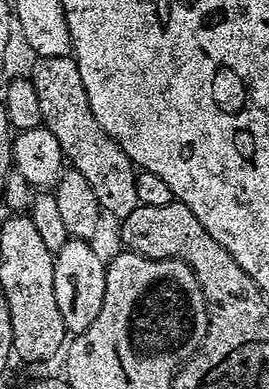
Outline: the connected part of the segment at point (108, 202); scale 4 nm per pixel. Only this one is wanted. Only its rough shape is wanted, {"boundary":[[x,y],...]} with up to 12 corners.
{"boundary":[[74,55],[38,57],[42,127],[104,213],[133,214],[137,171],[101,130]]}

